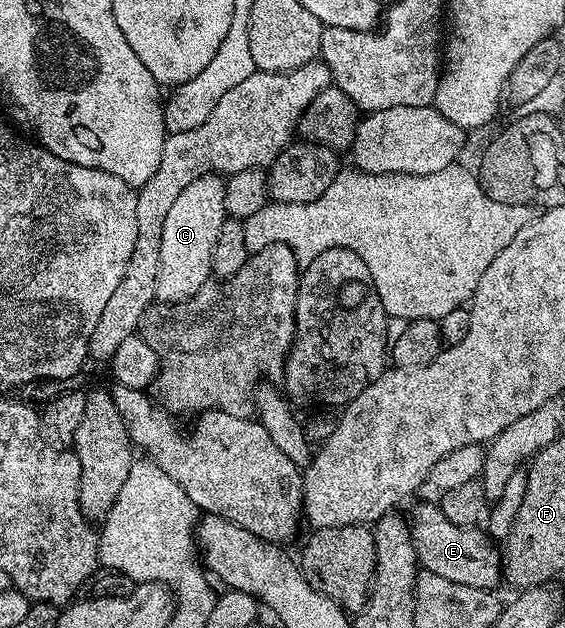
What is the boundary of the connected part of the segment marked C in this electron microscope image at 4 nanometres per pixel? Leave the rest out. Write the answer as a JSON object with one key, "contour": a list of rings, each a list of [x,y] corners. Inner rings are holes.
{"contour":[[[220,176],[195,179],[195,183],[175,199],[171,211],[167,211],[167,219],[163,219],[163,235],[159,243],[158,302],[190,301],[206,285],[213,272],[211,255],[215,251],[215,239],[219,239],[219,231],[223,231],[226,219],[225,181]]]}

